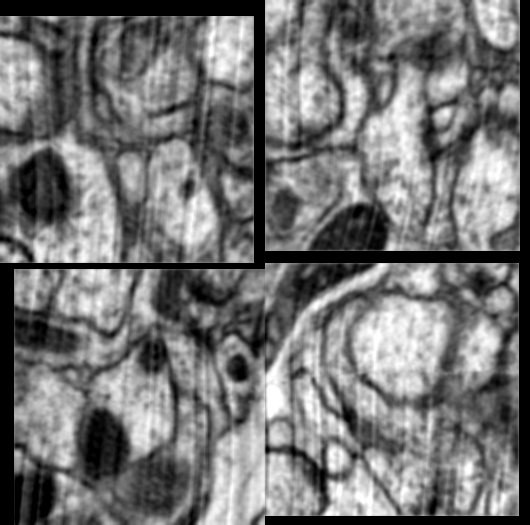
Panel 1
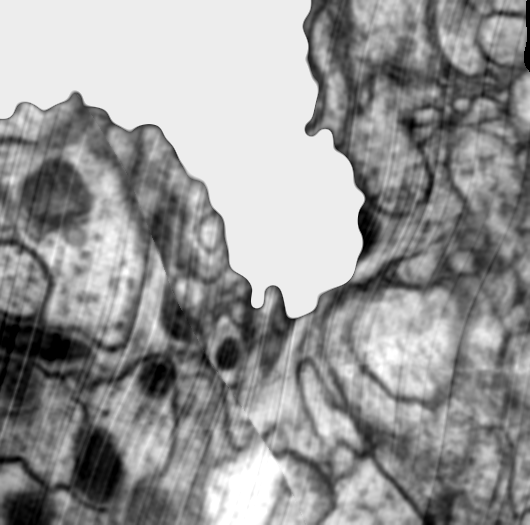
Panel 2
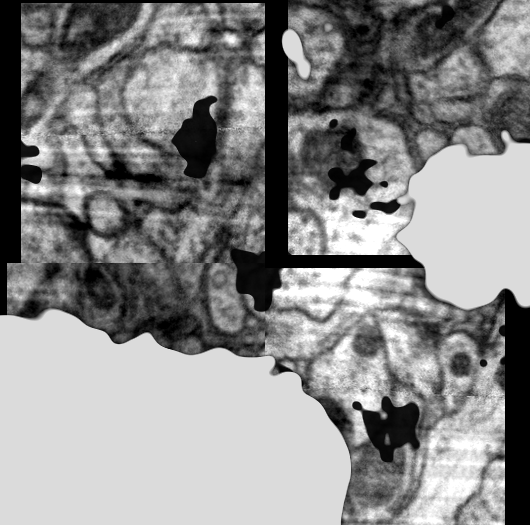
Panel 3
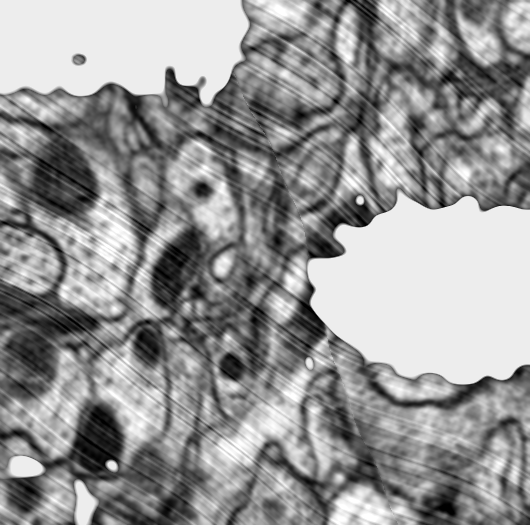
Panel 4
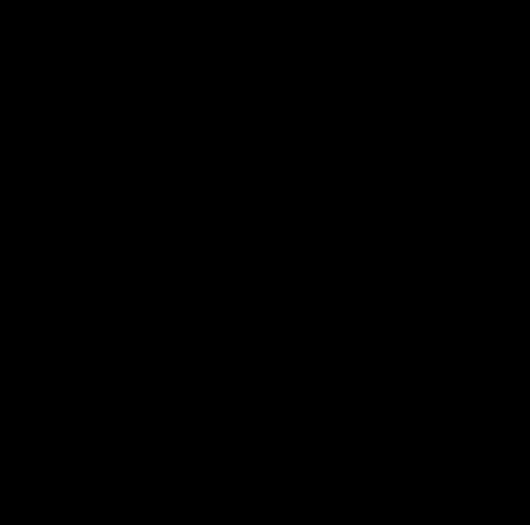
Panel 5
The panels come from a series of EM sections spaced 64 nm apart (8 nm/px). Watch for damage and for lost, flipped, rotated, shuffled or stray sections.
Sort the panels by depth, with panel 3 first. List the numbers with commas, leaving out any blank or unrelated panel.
3, 1, 2, 4

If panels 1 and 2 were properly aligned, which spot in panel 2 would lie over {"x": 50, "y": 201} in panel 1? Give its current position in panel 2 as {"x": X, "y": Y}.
{"x": 56, "y": 206}

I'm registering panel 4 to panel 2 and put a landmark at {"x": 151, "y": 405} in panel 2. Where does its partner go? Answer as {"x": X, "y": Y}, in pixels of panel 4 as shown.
{"x": 147, "y": 367}

